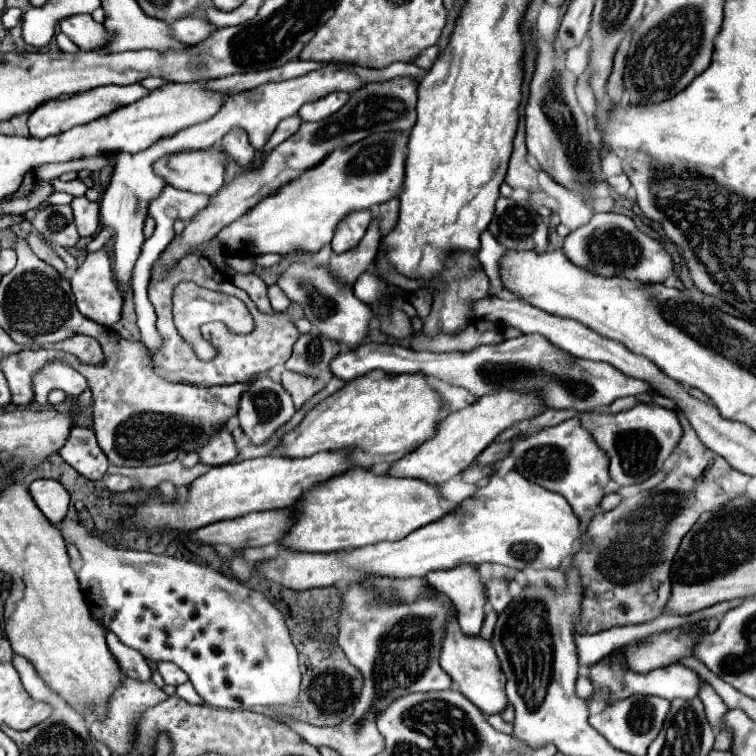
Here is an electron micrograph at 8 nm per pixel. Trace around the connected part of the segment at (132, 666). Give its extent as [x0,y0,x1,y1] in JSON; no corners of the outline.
[106,632,152,682]

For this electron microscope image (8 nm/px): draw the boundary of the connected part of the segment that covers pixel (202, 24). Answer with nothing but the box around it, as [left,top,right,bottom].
[170,18,216,44]

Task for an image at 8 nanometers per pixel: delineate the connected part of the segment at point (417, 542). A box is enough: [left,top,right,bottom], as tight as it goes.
[258,470,584,590]

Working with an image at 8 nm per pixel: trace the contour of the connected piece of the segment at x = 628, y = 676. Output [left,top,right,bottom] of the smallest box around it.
[590,654,706,704]

